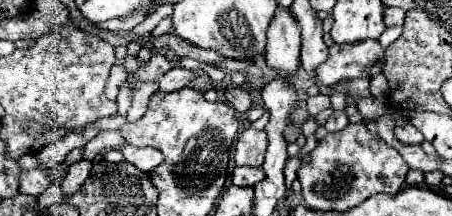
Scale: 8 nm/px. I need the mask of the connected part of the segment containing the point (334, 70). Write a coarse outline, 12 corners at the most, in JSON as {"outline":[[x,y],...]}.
{"outline":[[377,40],[333,44],[315,70],[321,84],[373,78],[383,70]]}

